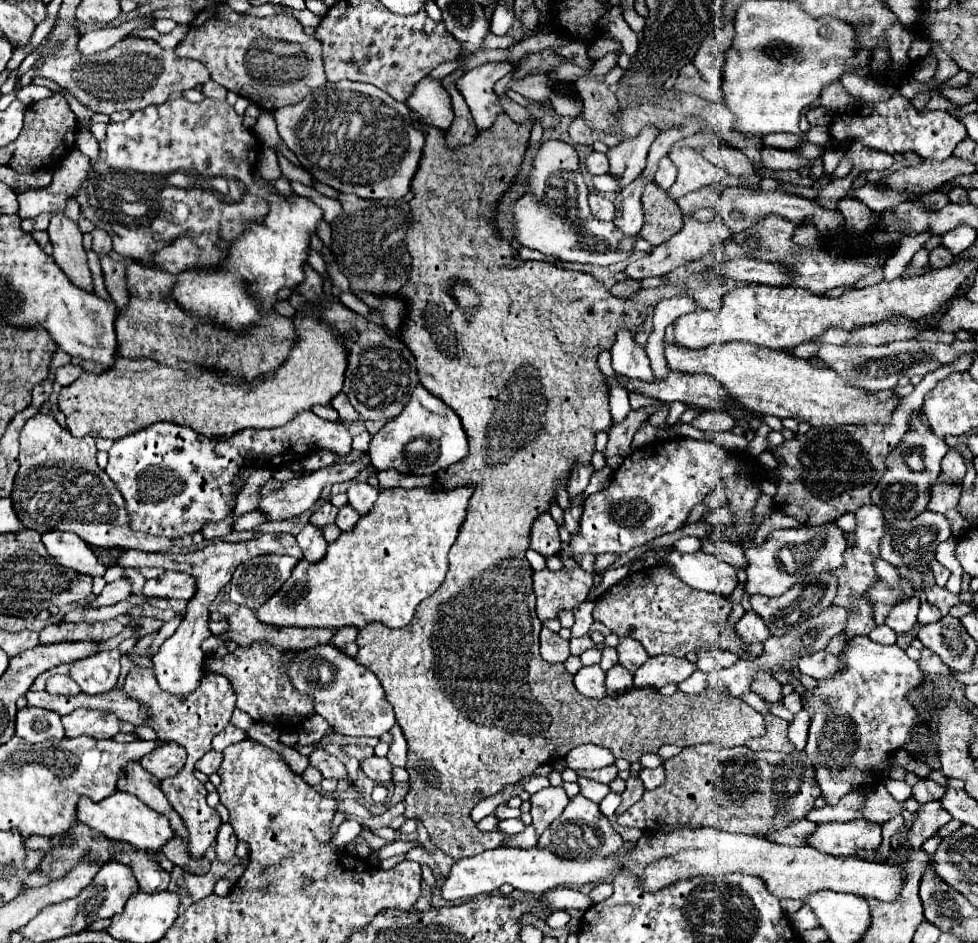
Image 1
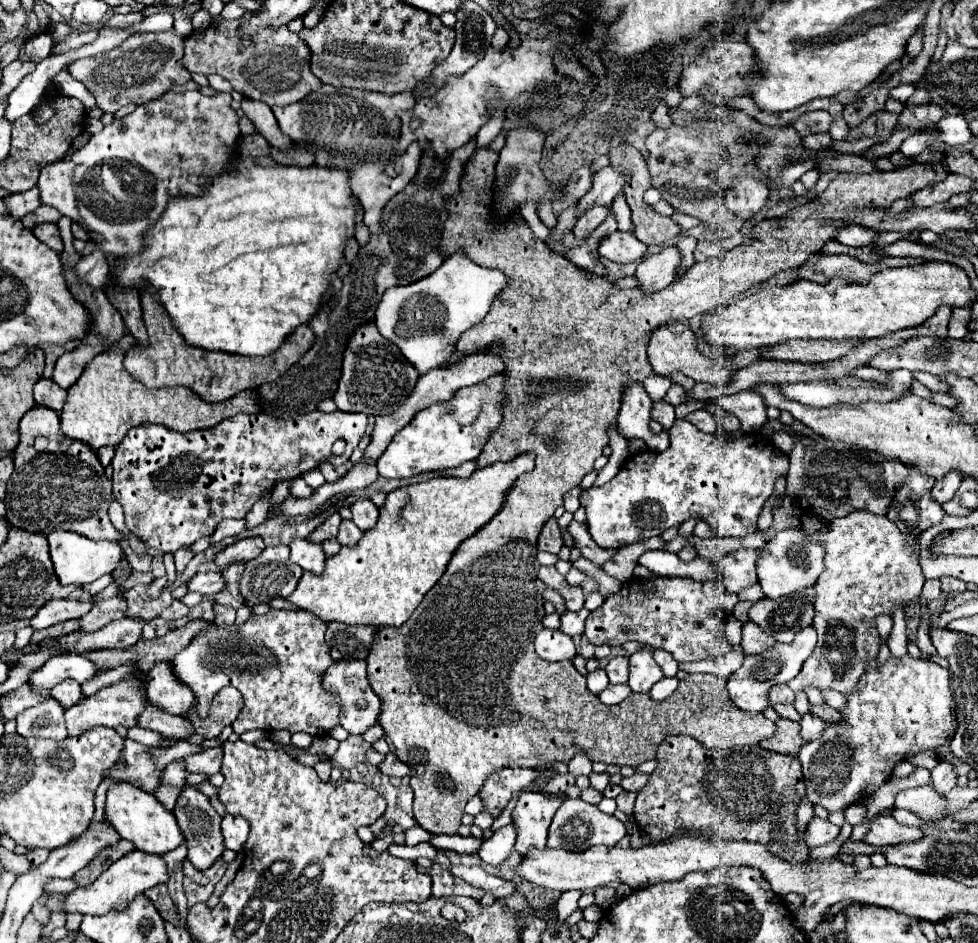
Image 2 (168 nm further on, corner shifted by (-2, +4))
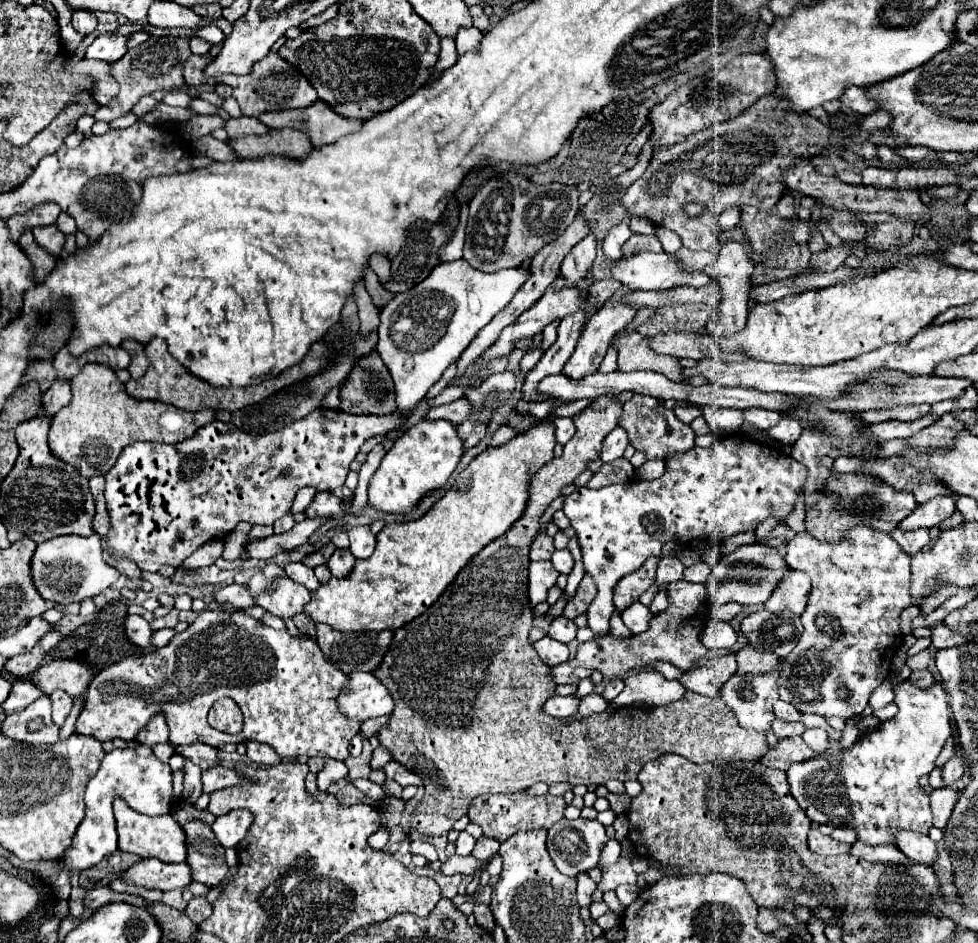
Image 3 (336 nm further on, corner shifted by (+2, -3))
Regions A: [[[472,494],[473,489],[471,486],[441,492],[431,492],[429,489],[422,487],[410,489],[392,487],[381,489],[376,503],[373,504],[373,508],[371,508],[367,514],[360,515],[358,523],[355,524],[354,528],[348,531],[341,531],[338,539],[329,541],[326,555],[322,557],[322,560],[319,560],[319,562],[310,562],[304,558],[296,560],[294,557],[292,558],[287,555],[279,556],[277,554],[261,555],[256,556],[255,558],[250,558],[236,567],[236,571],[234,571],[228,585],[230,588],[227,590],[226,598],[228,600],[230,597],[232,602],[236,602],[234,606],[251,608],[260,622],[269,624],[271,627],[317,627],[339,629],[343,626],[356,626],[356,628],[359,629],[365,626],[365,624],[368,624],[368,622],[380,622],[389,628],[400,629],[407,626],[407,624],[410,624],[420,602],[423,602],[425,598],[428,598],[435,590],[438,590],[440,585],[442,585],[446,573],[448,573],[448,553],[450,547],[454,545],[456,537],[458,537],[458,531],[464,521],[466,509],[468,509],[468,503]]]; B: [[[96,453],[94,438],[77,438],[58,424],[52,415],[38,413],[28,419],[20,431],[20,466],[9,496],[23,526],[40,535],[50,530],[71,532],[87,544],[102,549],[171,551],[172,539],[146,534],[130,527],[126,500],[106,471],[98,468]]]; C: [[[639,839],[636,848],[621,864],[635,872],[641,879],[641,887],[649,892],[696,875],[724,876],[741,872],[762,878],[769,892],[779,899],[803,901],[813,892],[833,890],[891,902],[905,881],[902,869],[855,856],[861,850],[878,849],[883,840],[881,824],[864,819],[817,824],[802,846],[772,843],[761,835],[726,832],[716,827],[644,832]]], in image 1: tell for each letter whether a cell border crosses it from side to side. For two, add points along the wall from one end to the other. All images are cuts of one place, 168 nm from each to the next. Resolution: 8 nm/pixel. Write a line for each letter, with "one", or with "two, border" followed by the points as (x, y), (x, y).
A: two, border (299, 560), (281, 586), (253, 610)
B: one
C: two, border (805, 845), (807, 844), (827, 854), (854, 855)

